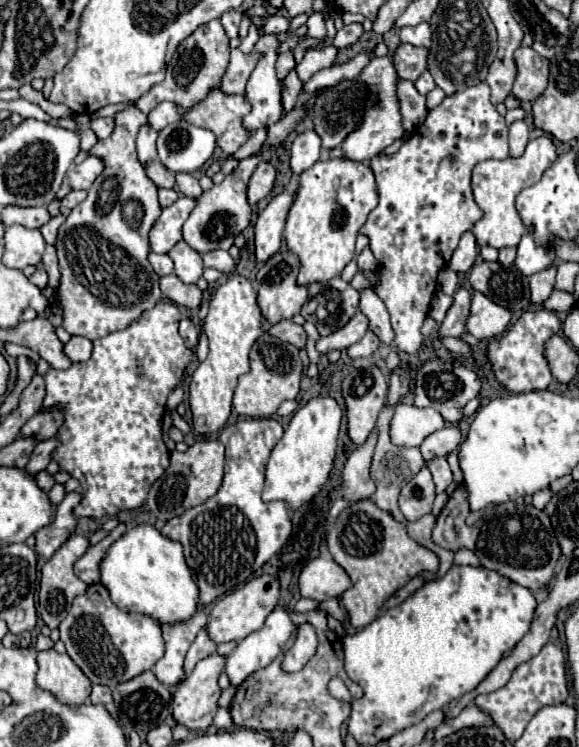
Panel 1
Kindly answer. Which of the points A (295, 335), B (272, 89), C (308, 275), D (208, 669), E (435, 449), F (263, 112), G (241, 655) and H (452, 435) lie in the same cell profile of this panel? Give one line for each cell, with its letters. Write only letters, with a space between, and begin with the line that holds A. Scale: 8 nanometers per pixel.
A
B F
C
D
E H
G

